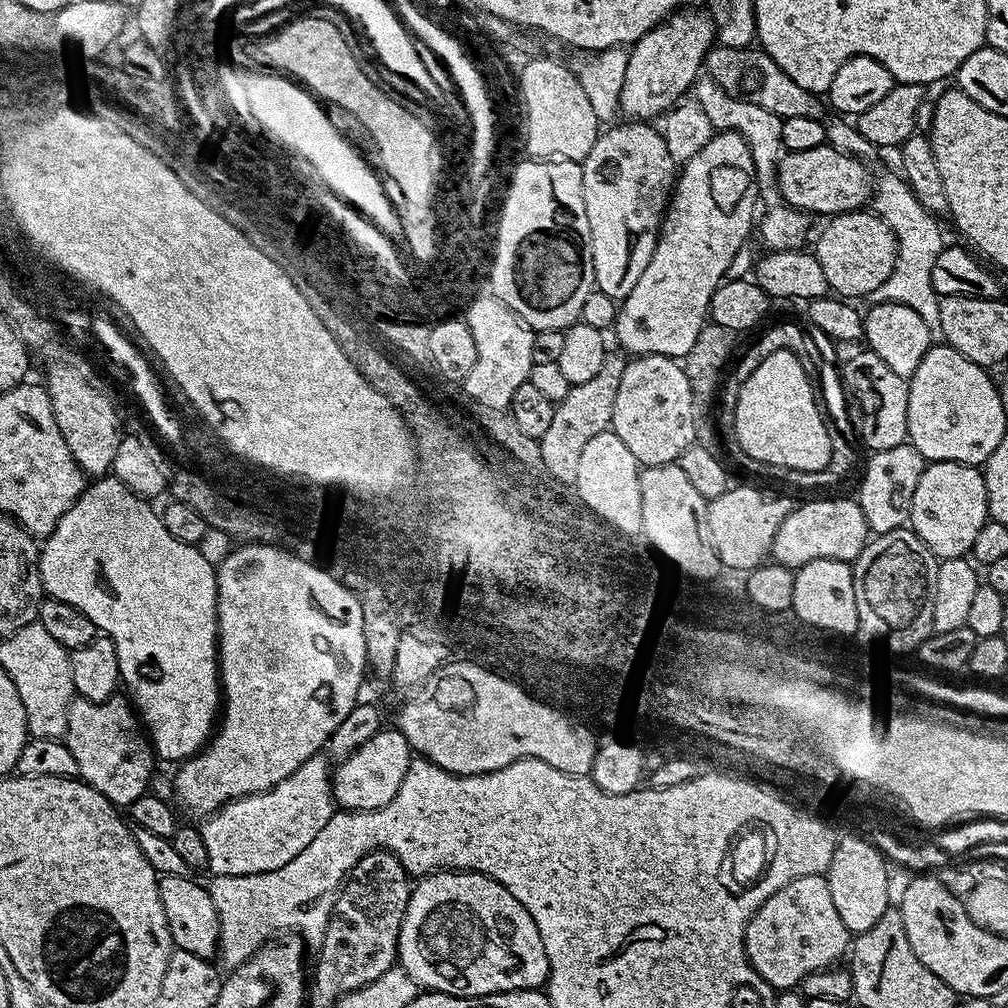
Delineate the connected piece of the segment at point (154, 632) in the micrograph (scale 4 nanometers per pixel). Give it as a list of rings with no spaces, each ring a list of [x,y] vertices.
[[[111,474],[93,479],[81,492],[80,497],[69,506],[66,514],[62,514],[62,518],[56,523],[56,529],[43,541],[40,554],[40,577],[44,579],[44,591],[51,599],[61,600],[82,610],[82,614],[89,616],[103,635],[109,636],[115,642],[120,663],[120,679],[123,687],[125,689],[128,687],[132,691],[131,703],[147,729],[155,755],[159,759],[161,756],[164,760],[183,762],[188,757],[196,755],[208,743],[214,731],[214,725],[217,723],[218,713],[222,708],[218,629],[216,627],[216,568],[210,562],[206,562],[206,558],[202,558],[197,545],[187,544],[174,538],[174,534],[166,530],[157,509],[155,512],[148,504],[151,503],[145,502],[136,493],[131,492],[122,481]]]

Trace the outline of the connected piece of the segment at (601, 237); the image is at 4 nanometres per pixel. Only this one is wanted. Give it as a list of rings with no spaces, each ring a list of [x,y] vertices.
[[[624,122],[617,128],[601,131],[596,137],[590,154],[582,162],[582,186],[586,202],[586,222],[590,226],[588,251],[592,254],[592,278],[595,287],[602,294],[610,294],[617,302],[623,302],[638,286],[642,270],[650,266],[650,258],[660,238],[664,213],[668,211],[668,201],[672,199],[678,175],[678,166],[670,158],[663,131],[656,132],[648,122]]]

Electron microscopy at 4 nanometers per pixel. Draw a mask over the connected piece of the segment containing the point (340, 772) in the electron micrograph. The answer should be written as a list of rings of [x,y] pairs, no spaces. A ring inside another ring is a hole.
[[[377,730],[365,744],[359,744],[331,773],[332,795],[341,809],[365,812],[384,808],[398,794],[414,753],[398,730]],[[337,767],[337,768],[336,768]]]

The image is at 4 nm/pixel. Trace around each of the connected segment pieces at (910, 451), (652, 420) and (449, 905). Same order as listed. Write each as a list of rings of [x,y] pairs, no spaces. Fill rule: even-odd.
[[[905,442],[890,450],[872,452],[869,457],[868,465],[864,468],[864,481],[860,484],[860,496],[858,495],[858,503],[869,529],[879,534],[905,527],[912,514],[912,499],[918,478],[922,478],[926,467],[923,454],[913,448],[911,443]]]
[[[653,354],[625,363],[622,386],[618,386],[618,398],[614,401],[611,431],[626,442],[626,450],[634,454],[637,464],[650,468],[679,461],[680,455],[692,447],[696,431],[690,382],[673,357]]]
[[[437,870],[415,881],[408,898],[404,921],[400,927],[398,964],[421,989],[430,992],[445,992],[448,996],[493,996],[496,992],[540,990],[548,982],[546,950],[542,946],[542,938],[538,934],[538,926],[534,926],[534,922],[530,918],[526,906],[522,906],[522,902],[518,902],[518,898],[514,898],[514,894],[510,894],[510,890],[506,890],[506,886],[502,886],[490,879],[489,876],[483,876],[477,872]]]

